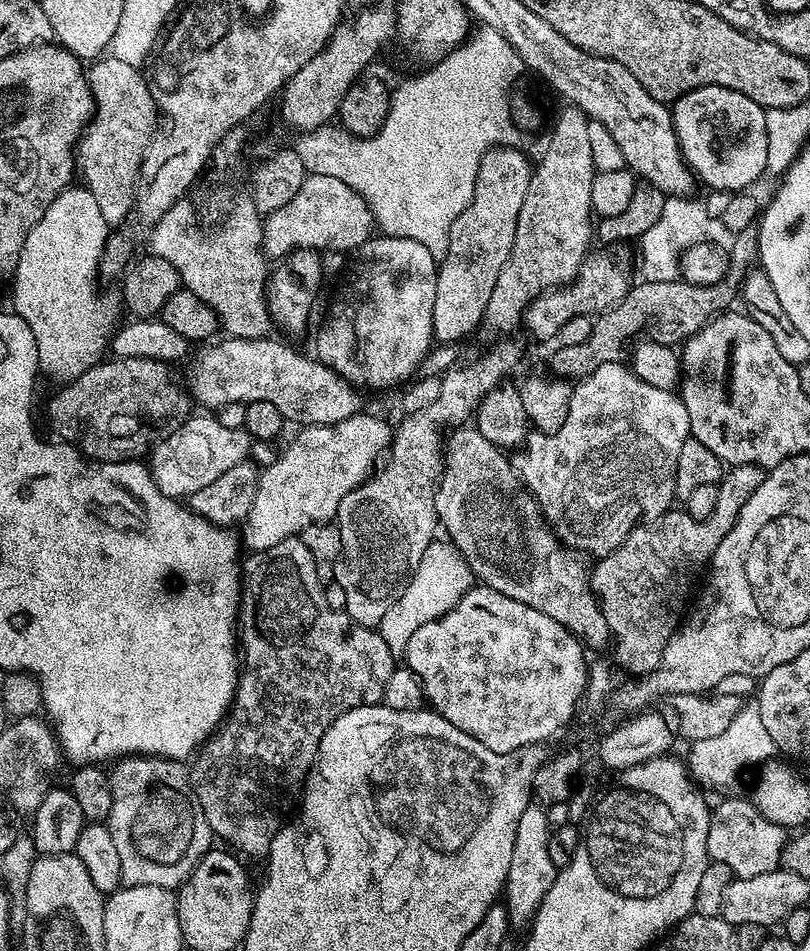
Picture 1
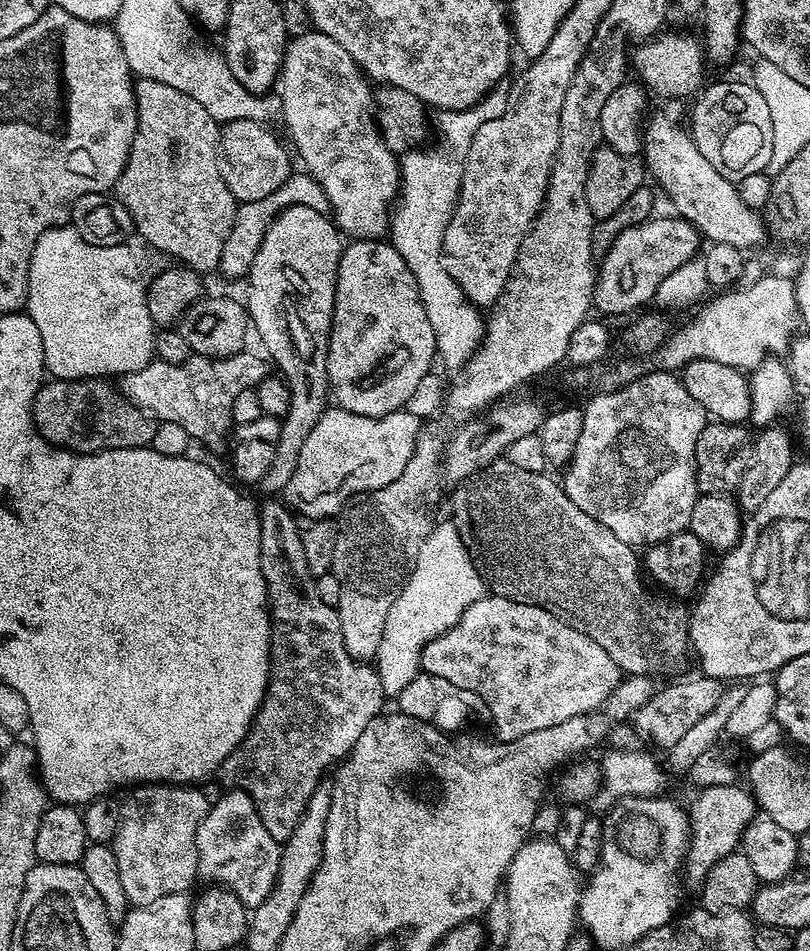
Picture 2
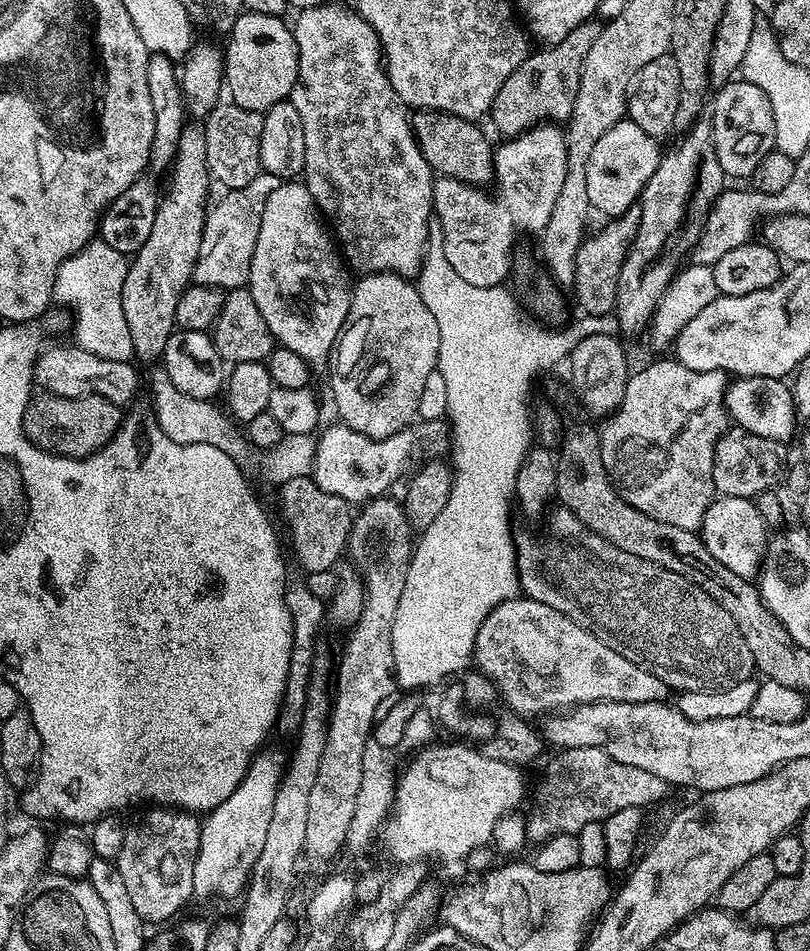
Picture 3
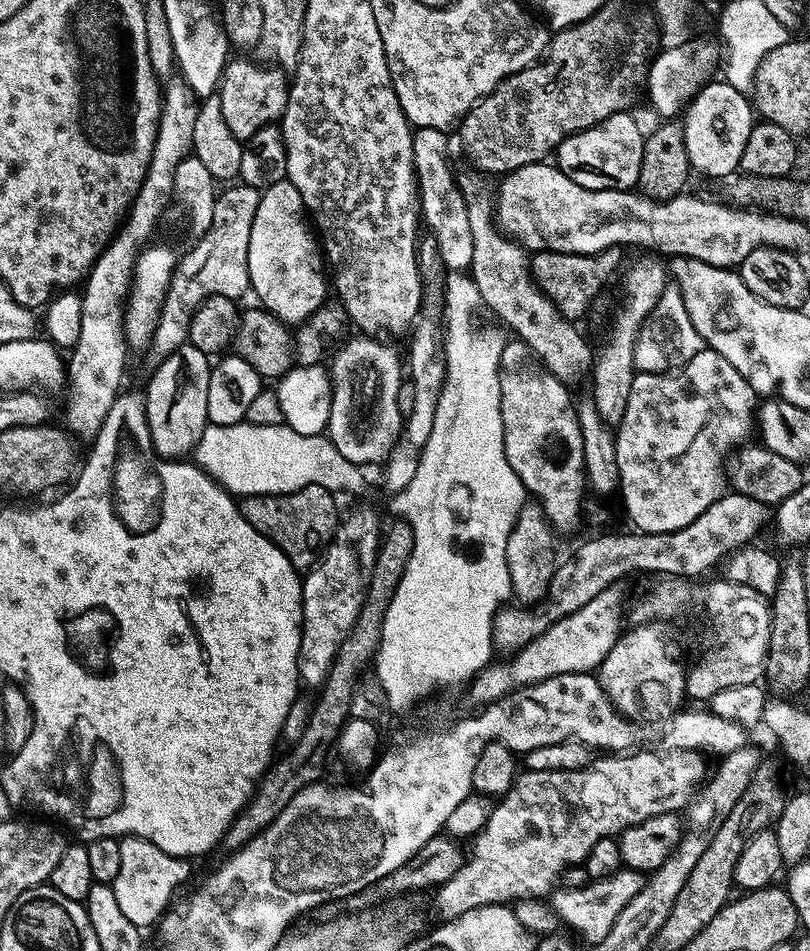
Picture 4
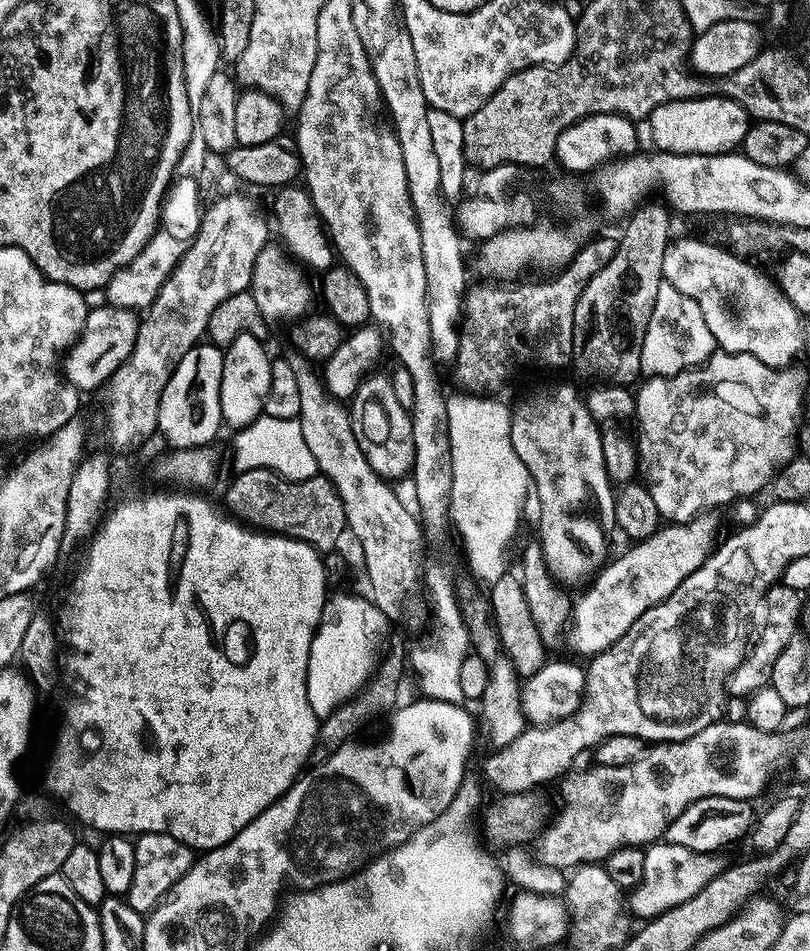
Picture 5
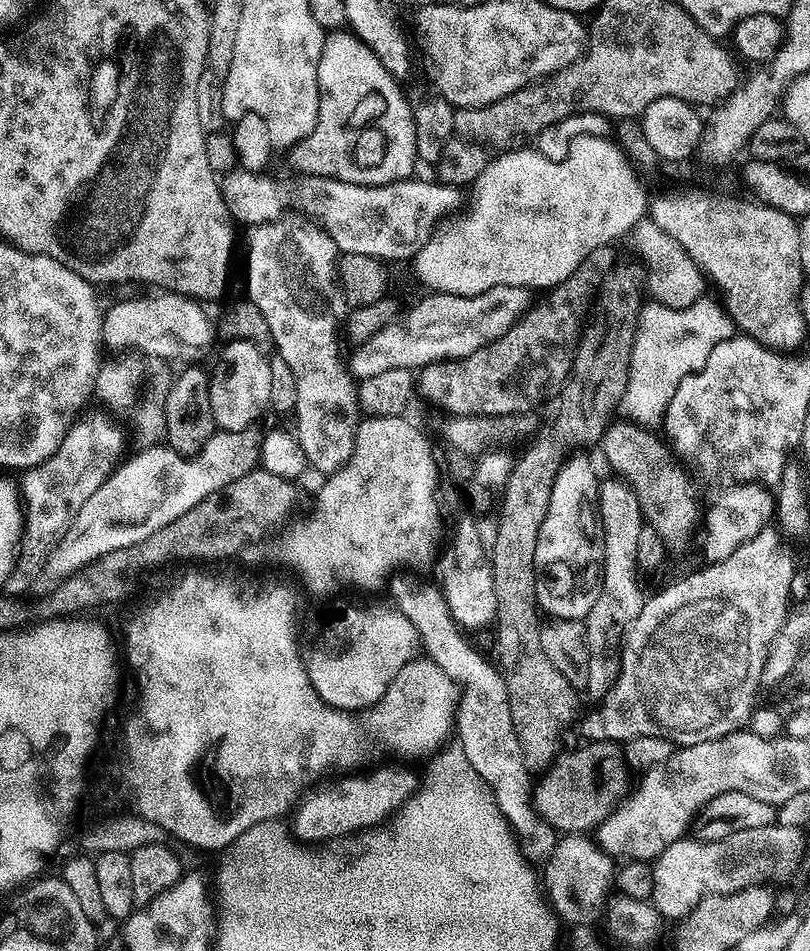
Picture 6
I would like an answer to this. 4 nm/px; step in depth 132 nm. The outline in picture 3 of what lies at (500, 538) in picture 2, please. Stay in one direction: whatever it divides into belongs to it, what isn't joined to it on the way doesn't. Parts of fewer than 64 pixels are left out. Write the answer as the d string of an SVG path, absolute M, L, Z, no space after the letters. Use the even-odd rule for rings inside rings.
M560 506L557 509L557 512L548 520L548 533L545 536L517 535L515 537L516 573L520 579L520 592L527 599L546 602L546 606L554 606L554 610L566 613L571 620L593 632L602 642L606 642L606 646L610 646L615 652L622 654L622 658L630 658L630 662L642 666L642 670L654 674L654 678L667 680L669 689L679 690L680 692L702 691L728 685L732 681L746 679L753 675L754 665L750 654L750 646L746 646L746 638L742 638L736 623L728 624L730 614L726 614L726 610L722 610L722 606L714 598L710 598L710 594L703 592L698 585L691 584L682 574L674 574L674 570L666 570L654 562L646 562L642 558L636 558L634 554L628 554L626 550L620 550L618 546L614 546L606 538L599 536L594 530L588 528L568 508Z

